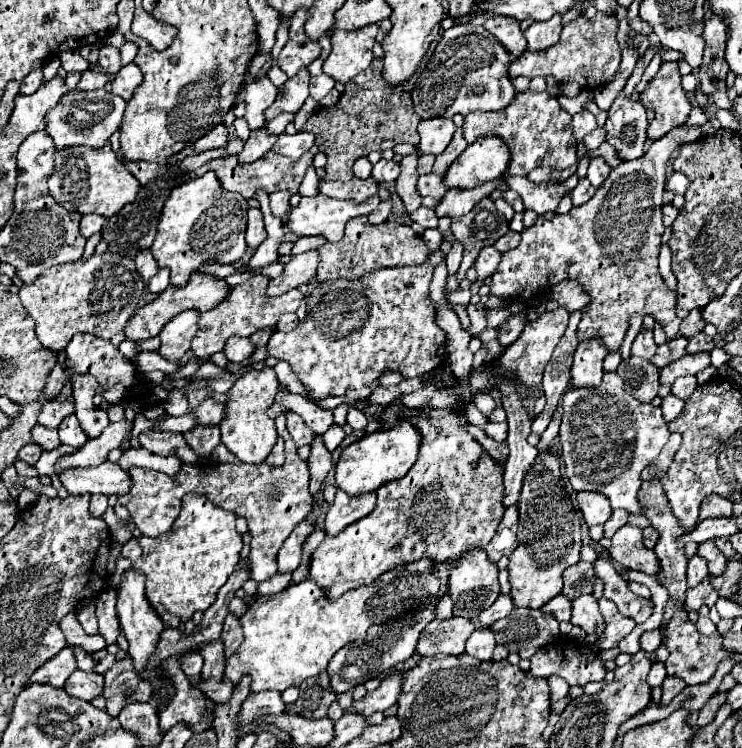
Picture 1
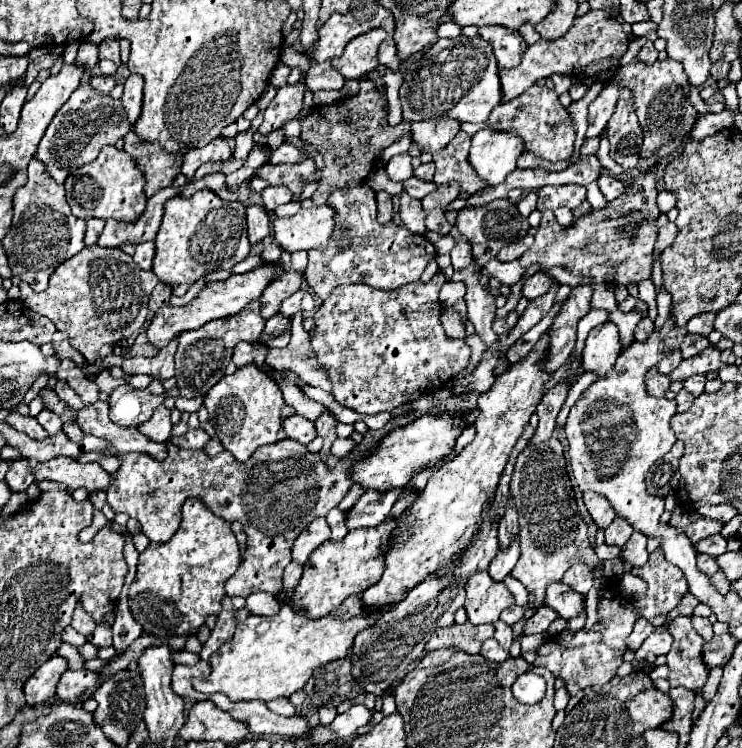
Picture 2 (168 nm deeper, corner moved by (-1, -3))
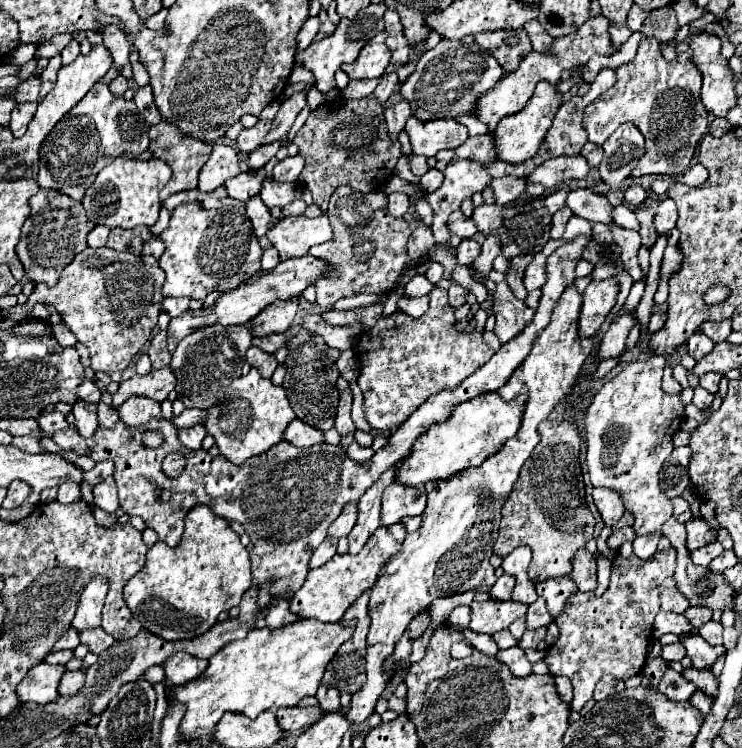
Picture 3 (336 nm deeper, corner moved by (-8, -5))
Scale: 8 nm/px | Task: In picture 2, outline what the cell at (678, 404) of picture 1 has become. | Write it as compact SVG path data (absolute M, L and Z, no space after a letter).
M681 389L681 391L677 393L675 401L677 401L677 411L687 411L687 409L691 407L691 403L695 401L695 397L693 397L687 389Z

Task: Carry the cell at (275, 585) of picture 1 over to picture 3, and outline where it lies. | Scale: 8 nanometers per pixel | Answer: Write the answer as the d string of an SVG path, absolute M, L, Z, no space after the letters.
M326 539L324 543L320 543L320 547L312 553L312 559L310 559L310 569L316 569L320 567L322 563L326 563L334 553L336 553L336 545L338 545L338 539Z

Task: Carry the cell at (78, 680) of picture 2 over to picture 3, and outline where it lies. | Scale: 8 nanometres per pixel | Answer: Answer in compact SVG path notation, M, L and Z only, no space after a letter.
M66 671L60 681L60 695L76 695L84 685L84 671Z

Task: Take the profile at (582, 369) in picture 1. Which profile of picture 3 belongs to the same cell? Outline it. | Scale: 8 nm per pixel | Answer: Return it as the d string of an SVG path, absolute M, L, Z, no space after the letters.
M618 315L610 323L610 329L606 331L606 335L600 341L598 357L602 361L616 359L616 357L620 357L626 351L626 337L628 337L628 333L630 333L634 323L636 323L634 315Z

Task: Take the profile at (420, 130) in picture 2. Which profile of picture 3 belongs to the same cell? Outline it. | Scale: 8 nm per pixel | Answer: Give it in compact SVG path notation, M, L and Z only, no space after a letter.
M408 119L406 131L410 135L410 145L416 155L432 157L440 149L456 149L468 139L468 131L454 119L436 119L436 121L418 121Z

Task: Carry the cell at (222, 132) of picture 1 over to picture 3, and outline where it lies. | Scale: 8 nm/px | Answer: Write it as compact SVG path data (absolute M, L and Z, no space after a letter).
M214 145L206 165L200 171L198 189L200 191L214 191L222 183L226 183L226 179L238 175L240 171L242 169L240 169L238 153L228 145Z

